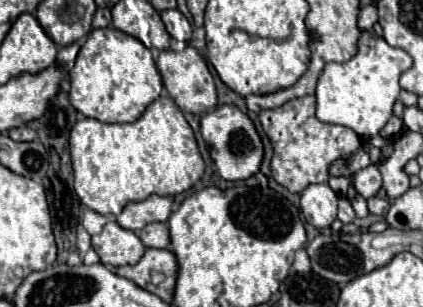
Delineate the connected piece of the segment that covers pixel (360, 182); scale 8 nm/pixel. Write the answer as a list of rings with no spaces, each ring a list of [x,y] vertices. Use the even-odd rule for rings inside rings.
[[[371,164],[371,166],[361,168],[359,172],[355,172],[351,176],[351,184],[355,186],[357,194],[361,194],[365,198],[371,198],[381,188],[381,172],[379,172],[379,168],[375,164]]]

